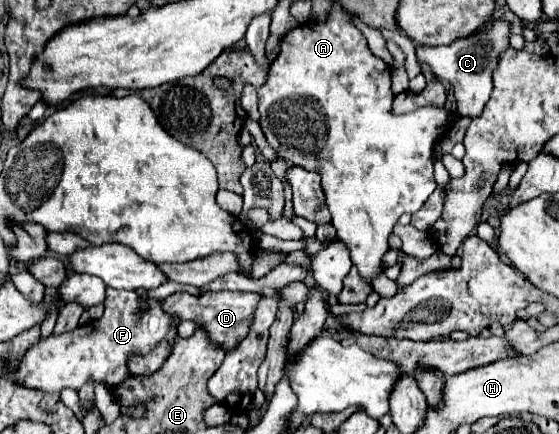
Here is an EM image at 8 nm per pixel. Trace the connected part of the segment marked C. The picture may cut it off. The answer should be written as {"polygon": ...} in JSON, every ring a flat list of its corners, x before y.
{"polygon":[[496,18,492,22,486,22,476,32,472,32,466,38,458,38,448,46,418,46,416,56,418,62,426,62,438,80,448,80,454,88,454,96,458,100,458,112,462,116,476,118,486,100,490,98,494,84,492,84,492,70,496,70,500,62,500,54,504,54,510,48,510,28,512,22,504,18]]}

